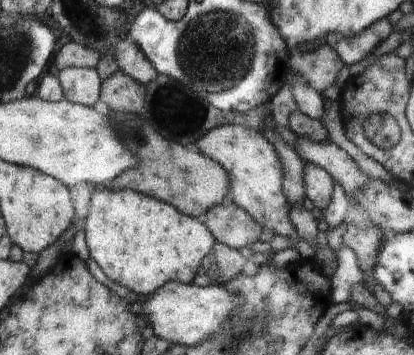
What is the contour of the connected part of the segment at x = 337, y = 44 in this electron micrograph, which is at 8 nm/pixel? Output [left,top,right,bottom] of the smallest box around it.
[326,18,396,66]

